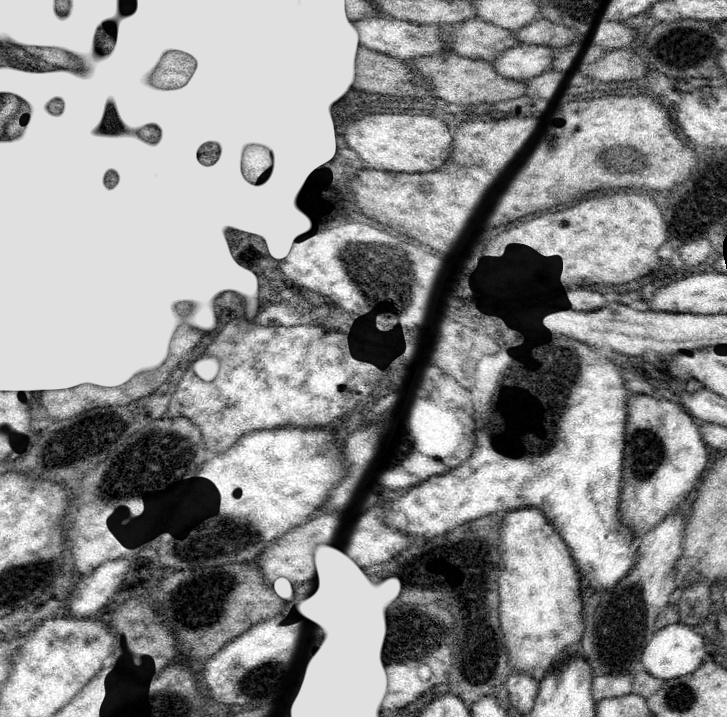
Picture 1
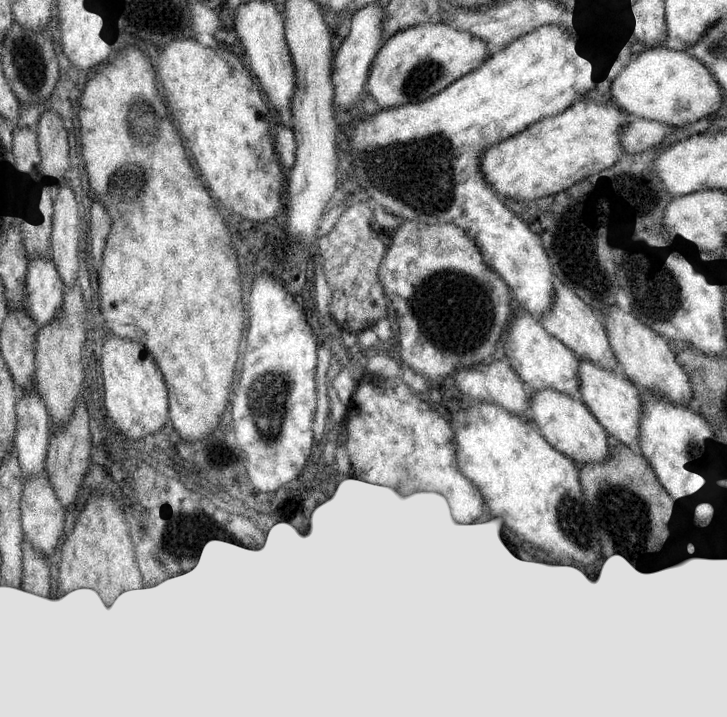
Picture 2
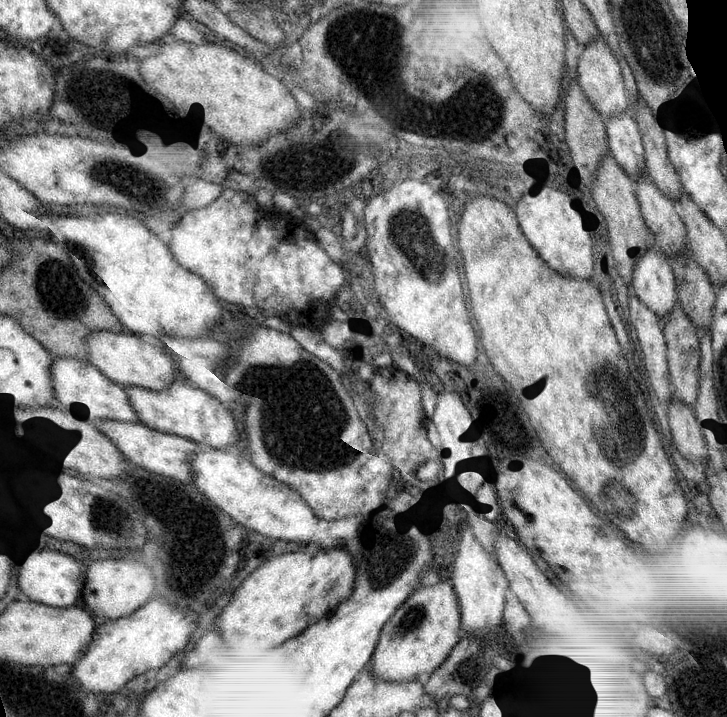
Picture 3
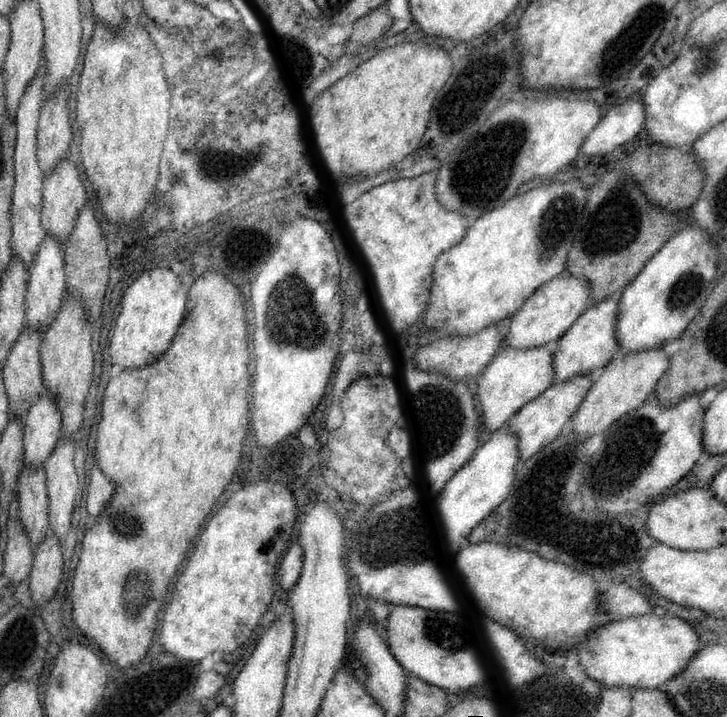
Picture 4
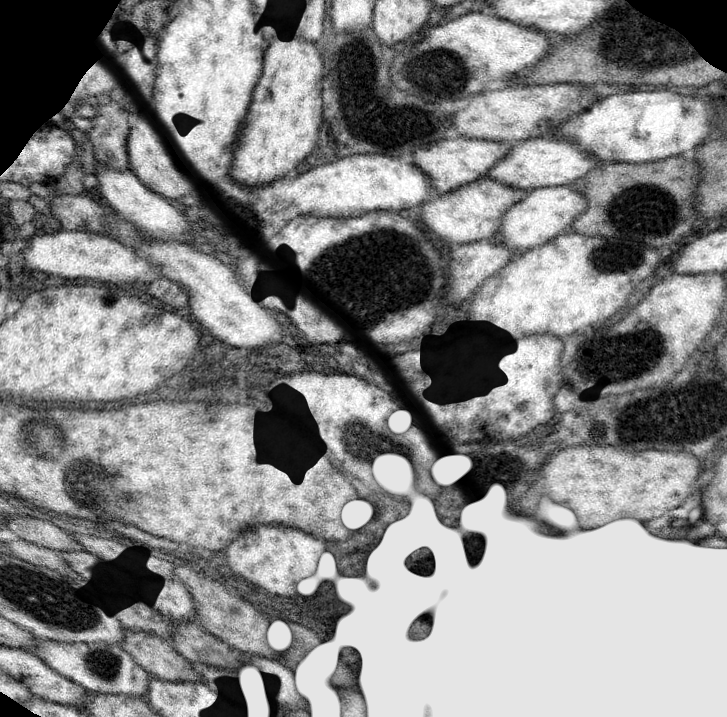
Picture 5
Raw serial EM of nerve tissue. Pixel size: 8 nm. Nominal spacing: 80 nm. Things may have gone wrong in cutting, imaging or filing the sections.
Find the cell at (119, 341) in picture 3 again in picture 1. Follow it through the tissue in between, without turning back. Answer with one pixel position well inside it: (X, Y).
(296, 555)

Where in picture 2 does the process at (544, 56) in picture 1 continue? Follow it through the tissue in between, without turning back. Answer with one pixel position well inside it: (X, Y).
(45, 289)

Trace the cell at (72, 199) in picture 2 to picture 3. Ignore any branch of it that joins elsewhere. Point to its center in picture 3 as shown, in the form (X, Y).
(648, 330)

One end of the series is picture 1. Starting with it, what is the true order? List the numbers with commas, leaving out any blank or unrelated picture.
1, 4, 2, 5, 3

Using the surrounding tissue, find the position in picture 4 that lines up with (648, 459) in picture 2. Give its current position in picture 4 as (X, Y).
(638, 276)

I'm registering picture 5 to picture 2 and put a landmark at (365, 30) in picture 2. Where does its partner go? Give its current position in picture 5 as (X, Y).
(102, 165)

